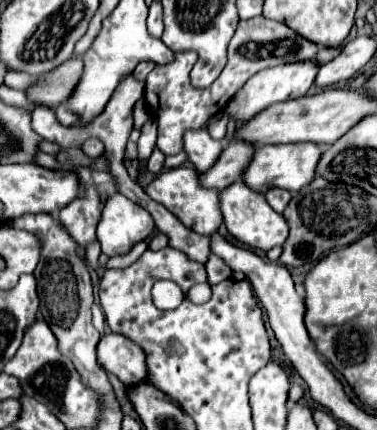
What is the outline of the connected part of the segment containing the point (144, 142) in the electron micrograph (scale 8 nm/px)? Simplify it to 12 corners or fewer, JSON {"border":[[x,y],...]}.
{"border":[[150,117],[137,141],[138,161],[150,157],[157,140],[157,122]]}

